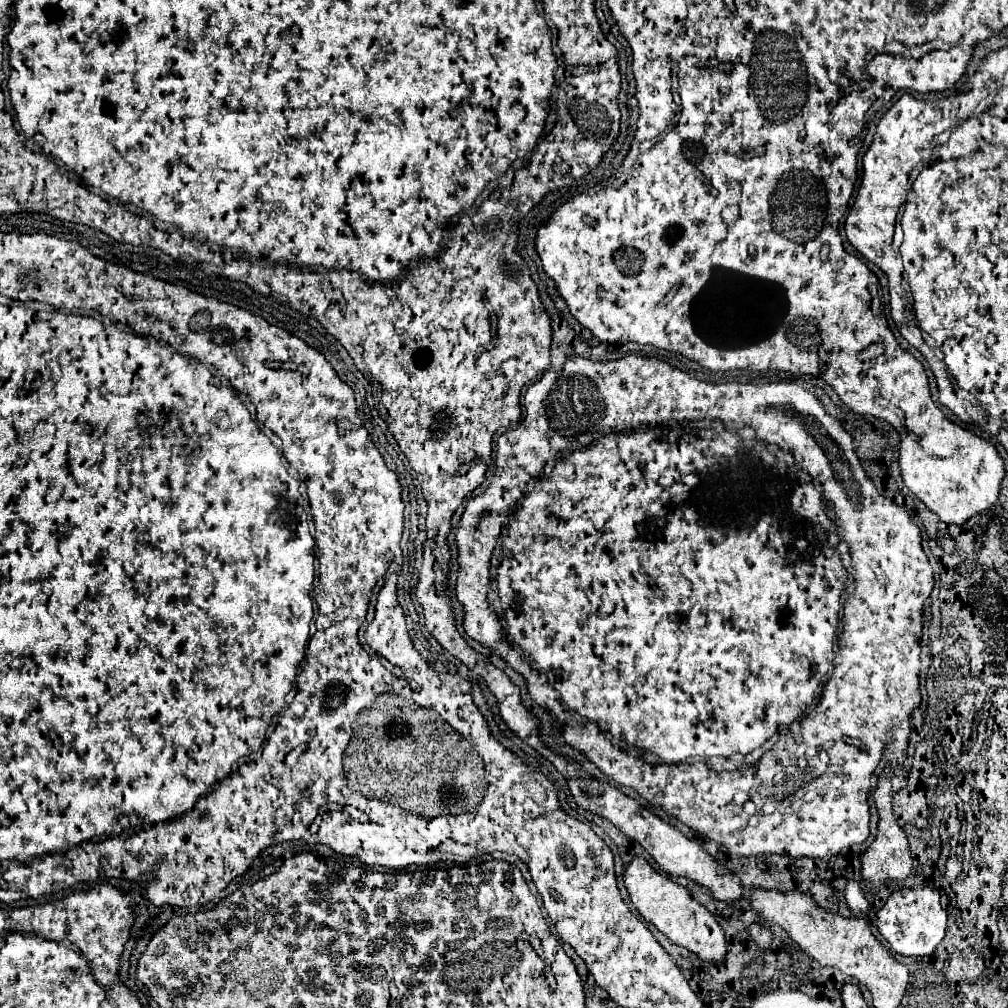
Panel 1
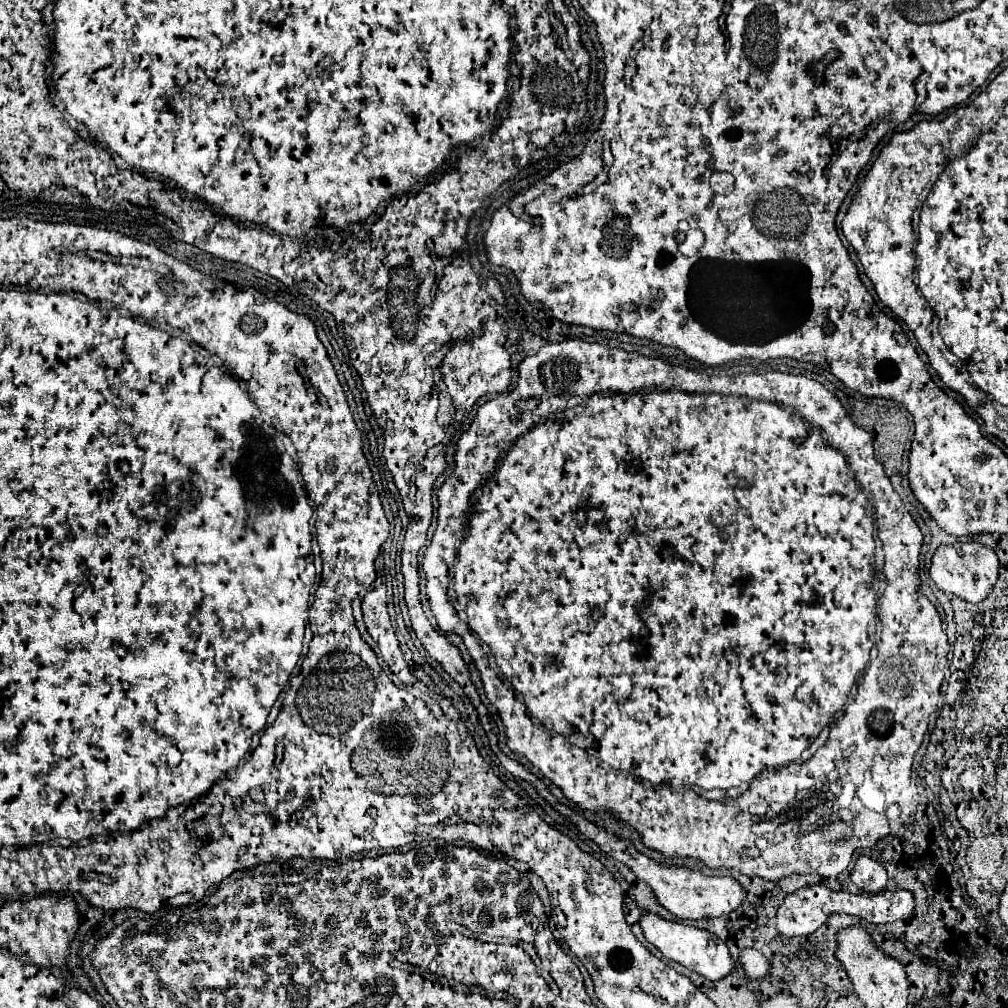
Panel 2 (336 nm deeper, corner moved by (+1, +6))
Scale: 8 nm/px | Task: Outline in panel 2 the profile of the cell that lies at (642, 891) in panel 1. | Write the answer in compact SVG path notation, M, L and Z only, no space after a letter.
M643 914L639 924L641 924L641 930L643 930L645 938L667 960L673 960L673 962L689 968L691 972L697 972L697 974L705 976L707 980L711 980L711 982L723 980L725 976L729 976L735 970L735 960L731 958L731 954L727 950L727 944L721 942L721 940L717 944L717 936L707 932L707 930L695 928L695 926L681 926L679 922L669 922L669 920L663 920L663 918L655 916L655 914Z

